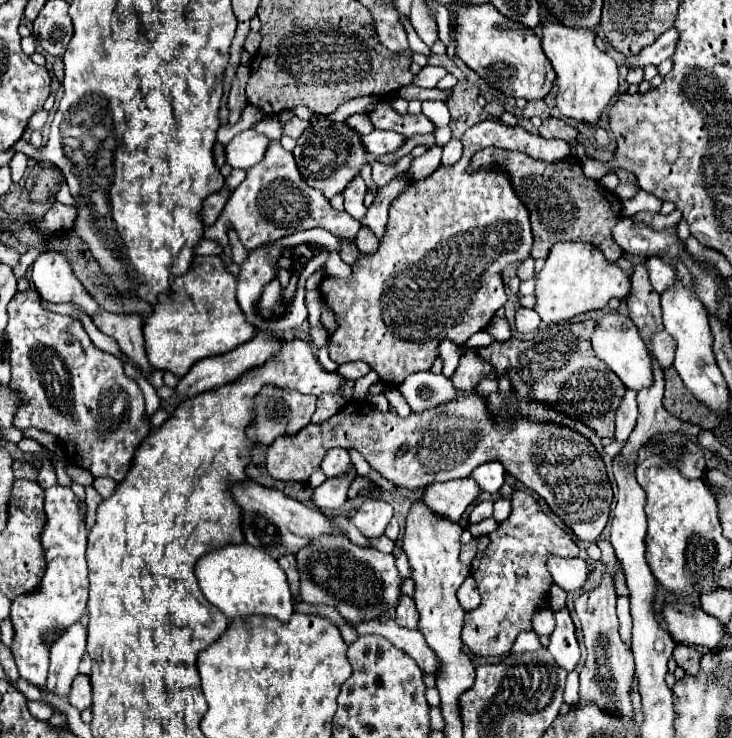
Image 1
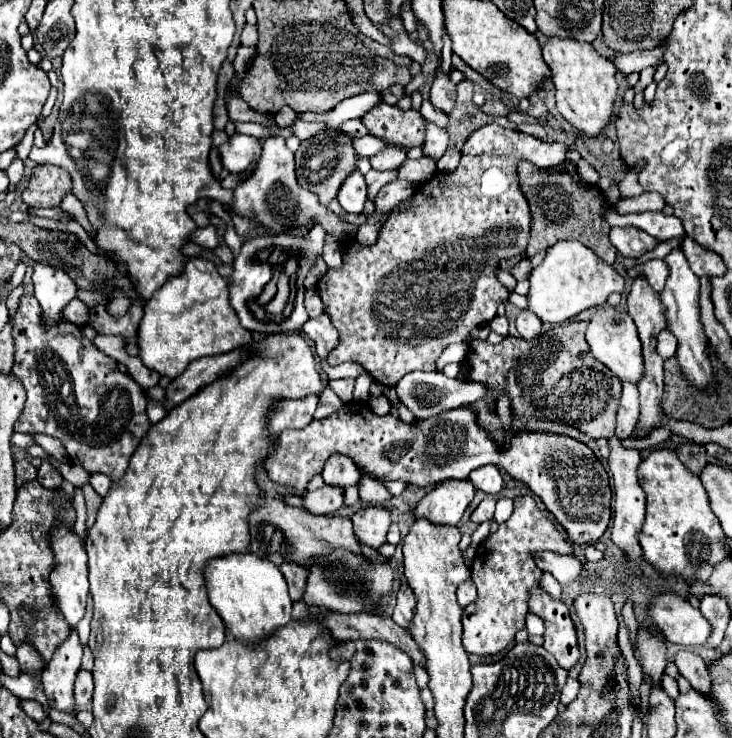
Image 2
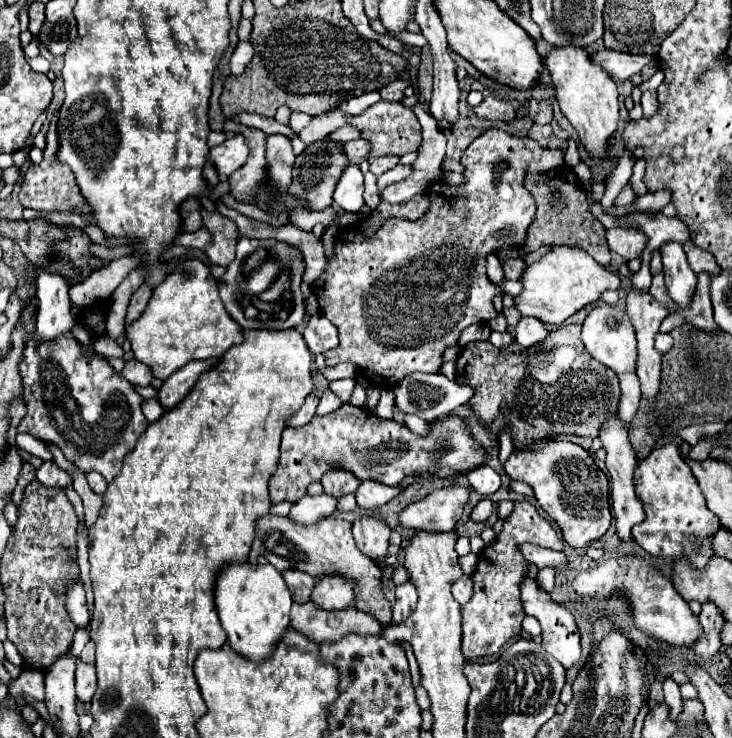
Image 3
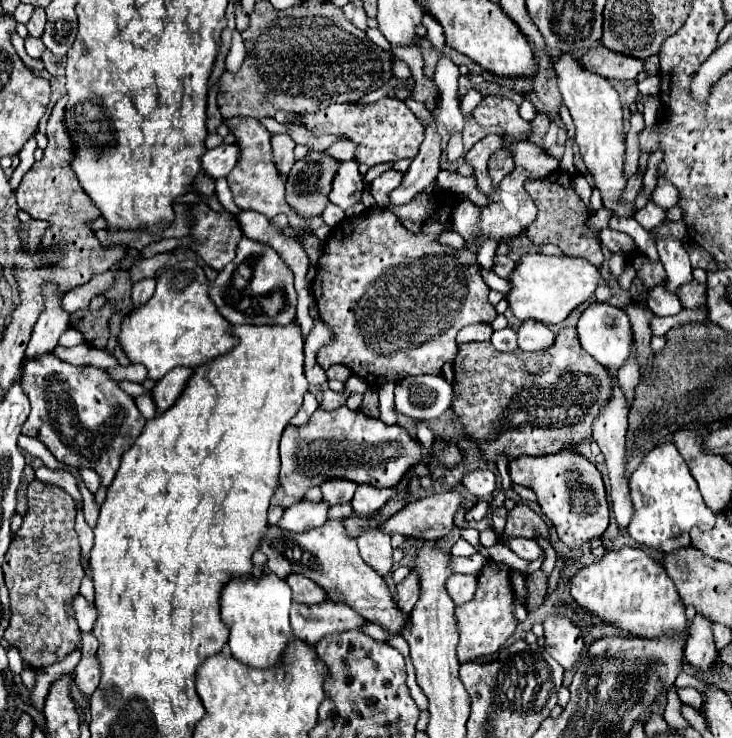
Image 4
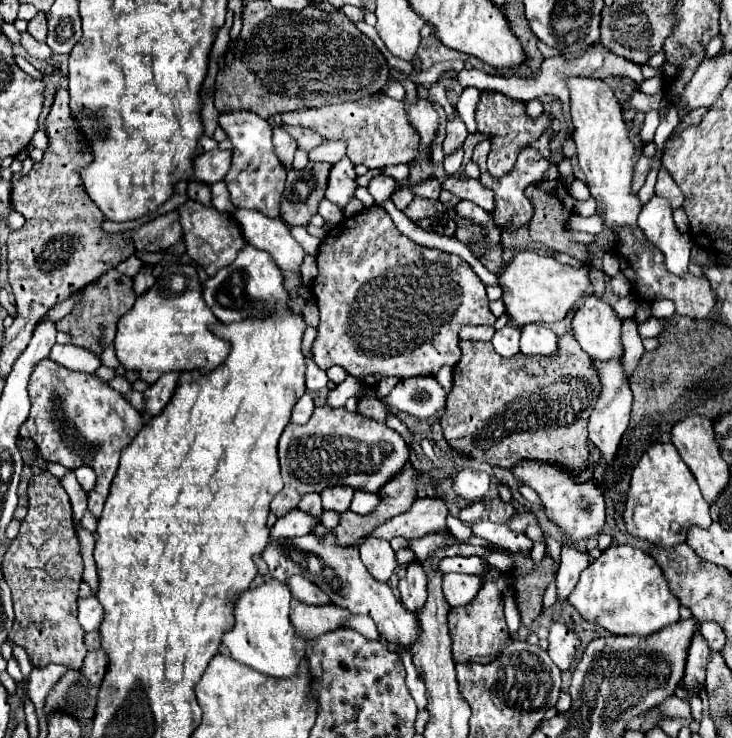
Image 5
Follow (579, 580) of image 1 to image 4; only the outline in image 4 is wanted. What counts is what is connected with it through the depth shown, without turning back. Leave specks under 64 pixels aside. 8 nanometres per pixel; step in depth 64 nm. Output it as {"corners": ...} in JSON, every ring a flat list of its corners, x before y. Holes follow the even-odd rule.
{"corners":[[504,532,496,534,496,538,500,542,504,542,514,554,518,554,524,560,536,560,538,556,544,556,542,548,534,540,528,540,528,538,506,538]]}

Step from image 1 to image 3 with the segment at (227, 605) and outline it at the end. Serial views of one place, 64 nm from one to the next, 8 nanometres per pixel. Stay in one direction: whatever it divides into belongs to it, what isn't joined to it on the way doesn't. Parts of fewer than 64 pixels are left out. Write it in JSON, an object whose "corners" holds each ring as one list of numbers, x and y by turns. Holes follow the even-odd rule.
{"corners":[[232,564,226,566,216,580,216,608,222,628,228,632,228,644,254,664,266,662,282,640,284,632,290,628,290,606,290,590,282,574,274,572,270,564]]}

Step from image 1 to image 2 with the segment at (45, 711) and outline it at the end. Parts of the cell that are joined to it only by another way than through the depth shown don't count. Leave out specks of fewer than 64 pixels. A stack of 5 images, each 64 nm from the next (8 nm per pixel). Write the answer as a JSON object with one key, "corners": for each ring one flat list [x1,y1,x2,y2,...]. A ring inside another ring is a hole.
{"corners":[[22,700,22,710,24,710,32,720,36,720,36,722,40,722,40,720,46,718,46,712,44,712,42,706,40,706,38,702,34,702,34,700]]}

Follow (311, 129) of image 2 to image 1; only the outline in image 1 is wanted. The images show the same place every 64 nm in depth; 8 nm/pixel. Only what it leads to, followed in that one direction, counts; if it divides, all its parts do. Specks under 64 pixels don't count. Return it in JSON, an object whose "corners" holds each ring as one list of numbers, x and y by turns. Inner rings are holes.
{"corners":[[294,116,290,122,282,124,282,128,284,128,284,134,286,134,286,136,300,138,300,136,310,128,310,122,308,122,308,120,300,120,300,118]]}

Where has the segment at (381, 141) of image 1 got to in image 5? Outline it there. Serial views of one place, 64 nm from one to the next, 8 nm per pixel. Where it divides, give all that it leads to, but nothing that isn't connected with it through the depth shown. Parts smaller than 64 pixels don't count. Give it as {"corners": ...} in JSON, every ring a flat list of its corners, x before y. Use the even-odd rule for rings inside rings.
{"corners":[[330,140,330,142,324,142,320,146,316,146,314,150,308,152,308,160,314,160,314,162,328,162,328,164,334,164,334,160,338,160,338,156,344,156,346,154,346,146,336,140]]}

